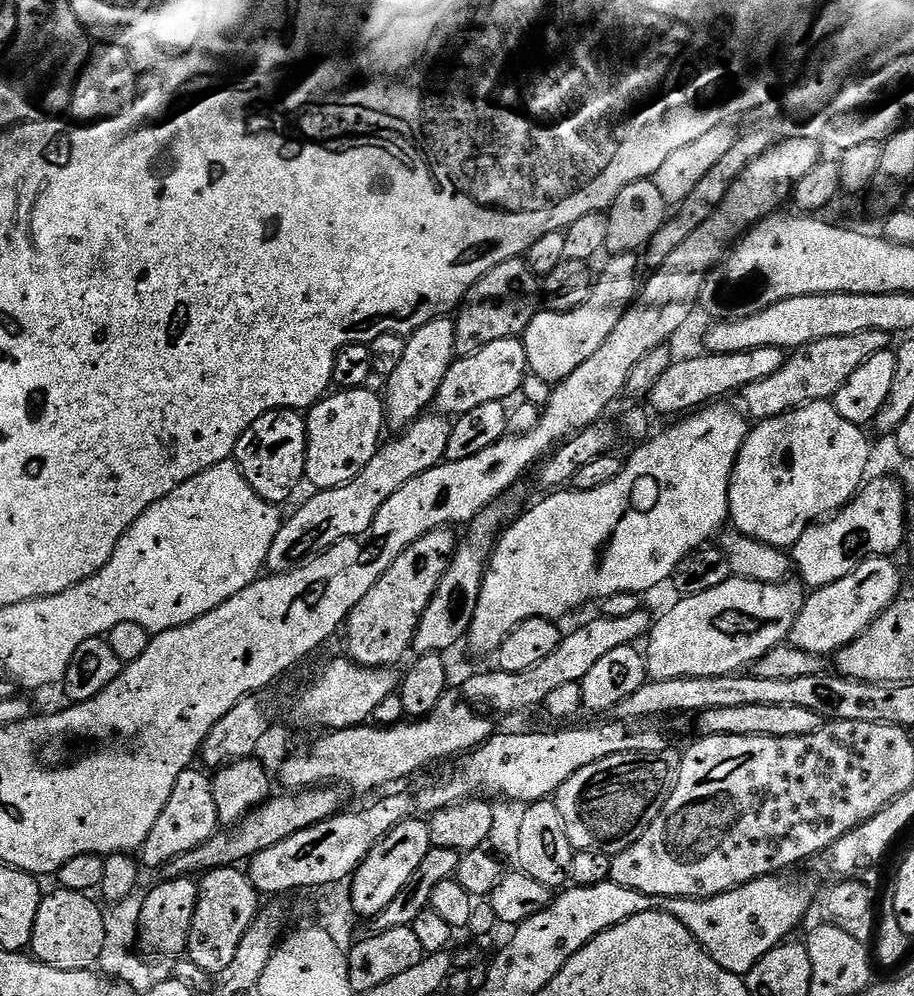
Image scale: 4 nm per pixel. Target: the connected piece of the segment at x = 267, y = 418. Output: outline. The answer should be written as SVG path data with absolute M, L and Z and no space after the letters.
M275 408L258 418L244 431L236 443L234 459L258 495L266 502L280 506L305 479L308 453L308 425L295 408Z

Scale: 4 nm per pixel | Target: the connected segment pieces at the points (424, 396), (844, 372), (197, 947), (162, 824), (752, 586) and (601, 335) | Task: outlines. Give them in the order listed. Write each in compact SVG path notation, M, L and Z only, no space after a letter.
M439 316L414 330L405 340L408 341L404 344L404 353L388 376L388 396L383 397L387 427L395 430L403 430L414 423L427 409L424 407L435 401L442 378L446 378L446 370L450 370L453 360L457 359L456 321Z
M866 330L864 333L846 334L845 337L822 338L795 349L785 359L784 364L770 378L754 382L742 389L743 411L753 421L759 422L791 412L803 404L813 404L815 400L831 401L842 390L846 378L874 354L889 351L889 333L882 330Z
M236 866L214 868L211 872L203 873L199 886L186 956L192 959L198 971L209 972L209 977L214 978L222 974L230 962L234 962L234 954L238 954L238 942L242 942L242 934L246 934L260 911L262 897L247 875Z
M190 767L182 774L178 774L178 782L174 782L170 802L166 802L162 814L158 814L158 822L154 822L154 830L150 830L146 842L138 849L139 863L145 869L163 869L164 865L174 858L202 846L216 835L220 827L218 805L214 802L212 776L199 767Z
M733 578L722 582L722 586L714 586L714 590L706 590L706 594L686 596L677 599L676 605L653 623L651 632L646 637L648 652L646 663L648 675L653 680L666 678L710 678L711 676L730 676L740 674L747 666L755 665L774 646L785 643L802 610L806 592L799 583L781 582L779 584L763 584L753 580Z
M616 254L611 259L605 266L604 273L595 277L592 292L582 306L569 312L537 311L536 317L529 322L522 334L531 375L545 380L548 386L574 374L574 370L578 370L586 358L601 348L606 338L610 338L614 326L618 326L618 318L626 314L638 295L636 271L639 270L641 261L632 254Z

